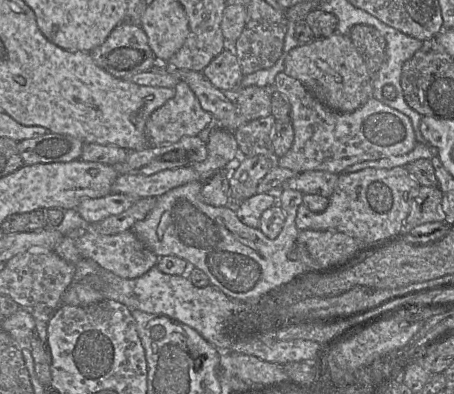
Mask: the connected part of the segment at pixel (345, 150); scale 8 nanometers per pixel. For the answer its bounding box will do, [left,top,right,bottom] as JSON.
[274,72,417,174]

